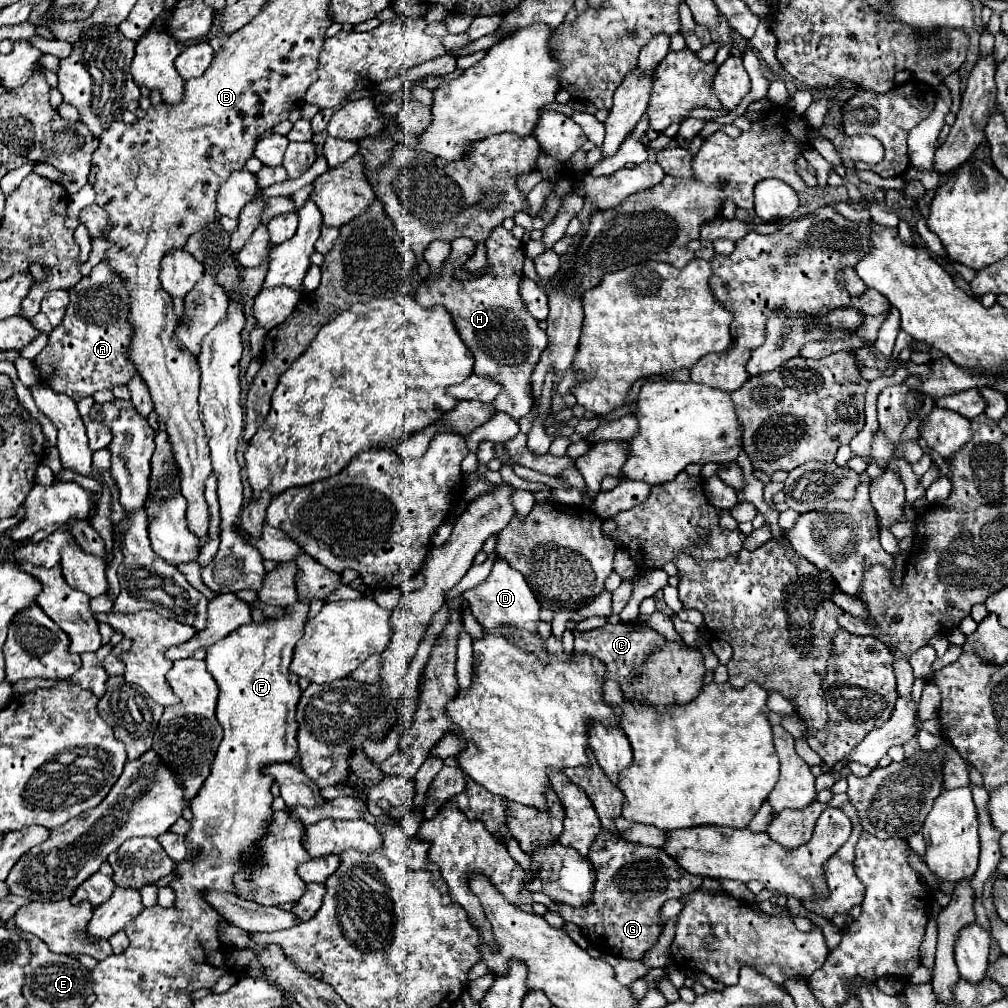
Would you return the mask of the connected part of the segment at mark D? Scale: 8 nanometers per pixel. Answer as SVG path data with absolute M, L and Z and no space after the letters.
M499 557L495 559L489 577L483 583L479 583L477 587L465 591L463 597L467 599L473 617L481 623L483 629L491 629L491 627L499 627L499 625L515 625L515 627L521 627L527 631L537 629L539 603L537 603L535 595L527 587L527 581L523 579L523 575L517 569L509 567L509 563Z

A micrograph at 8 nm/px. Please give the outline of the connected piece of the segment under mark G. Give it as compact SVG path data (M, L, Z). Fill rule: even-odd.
M601 829L597 833L595 843L591 845L587 857L589 857L589 861L595 869L595 879L597 879L595 887L593 887L593 893L591 893L591 901L583 907L571 907L571 905L565 905L561 901L555 901L555 903L559 907L559 915L563 917L563 921L575 923L593 947L597 947L605 953L611 953L615 957L641 959L645 955L645 951L649 951L653 947L653 943L657 941L657 937L661 935L661 929L663 929L661 907L663 907L663 903L669 901L669 899L689 895L691 891L699 889L699 885L703 881L703 877L683 871L683 867L679 867L663 849L627 843L625 839L613 835L607 829ZM599 917L607 917L607 919L599 925ZM599 937L603 937L603 941L607 941L603 947L599 945Z

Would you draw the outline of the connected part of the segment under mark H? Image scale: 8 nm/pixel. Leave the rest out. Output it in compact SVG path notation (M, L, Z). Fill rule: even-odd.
M499 225L495 227L495 231L491 231L485 247L491 271L479 275L477 279L459 281L455 279L455 269L461 267L463 255L471 255L471 239L453 239L451 253L441 267L441 275L435 279L425 279L419 285L415 299L423 307L443 305L451 313L463 343L467 343L467 349L475 357L473 373L479 377L489 377L503 387L503 391L495 397L495 411L503 411L519 421L533 409L531 371L535 369L541 351L547 347L547 335L537 327L537 319L527 311L519 297L525 259L523 243L515 239L513 233L503 225Z

